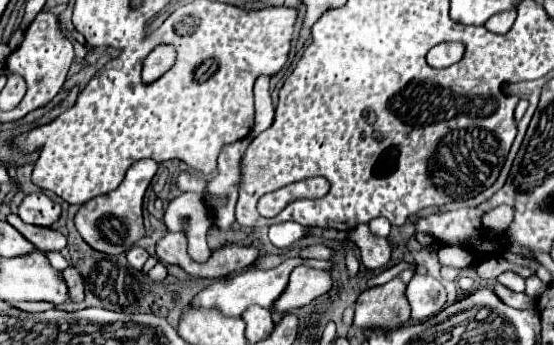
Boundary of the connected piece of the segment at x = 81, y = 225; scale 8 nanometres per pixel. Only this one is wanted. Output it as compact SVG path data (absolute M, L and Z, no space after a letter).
M154 160L134 162L128 168L126 178L122 180L122 184L116 190L112 190L110 194L92 198L80 206L74 222L76 222L80 236L84 238L84 242L88 246L92 246L96 252L116 256L120 252L130 250L134 246L134 242L144 236L142 202L144 202L144 194L152 182L156 170L158 170L158 162L154 162Z

